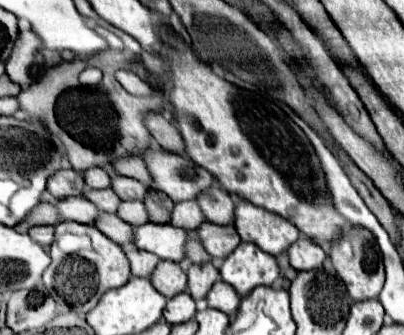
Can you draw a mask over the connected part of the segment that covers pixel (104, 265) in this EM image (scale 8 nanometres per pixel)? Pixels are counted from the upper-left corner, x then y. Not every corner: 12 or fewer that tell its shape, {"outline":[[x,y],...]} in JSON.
{"outline":[[94,225],[90,255],[54,257],[54,289],[78,315],[130,279],[124,251]]}

